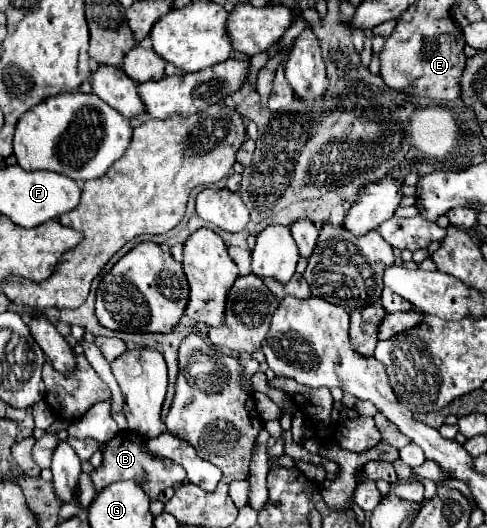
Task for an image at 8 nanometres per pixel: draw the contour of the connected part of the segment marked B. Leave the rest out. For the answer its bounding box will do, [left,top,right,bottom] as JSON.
[92,432,186,500]

